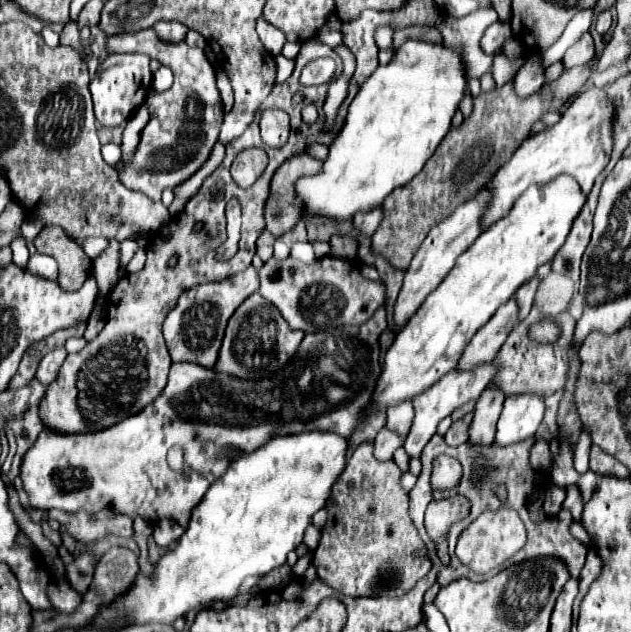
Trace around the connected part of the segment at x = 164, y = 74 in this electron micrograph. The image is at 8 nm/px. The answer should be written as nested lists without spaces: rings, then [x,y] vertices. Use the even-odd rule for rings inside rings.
[[[160,67],[156,73],[154,73],[154,91],[166,91],[166,89],[170,89],[170,85],[172,85],[172,71],[168,69],[168,67]]]

